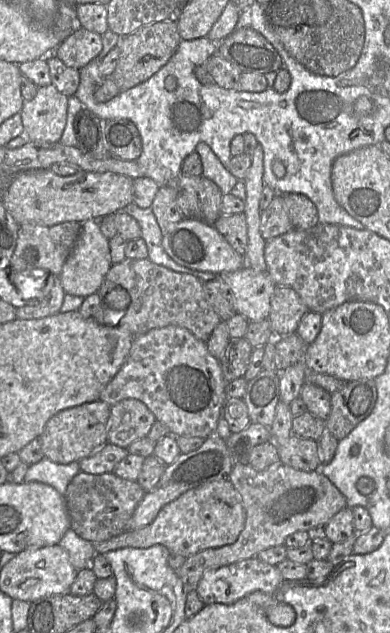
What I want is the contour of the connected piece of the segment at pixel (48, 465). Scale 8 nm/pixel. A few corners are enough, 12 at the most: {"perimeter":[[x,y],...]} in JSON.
{"perimeter":[[44,457],[29,465],[24,482],[50,485],[64,496],[78,462]]}

